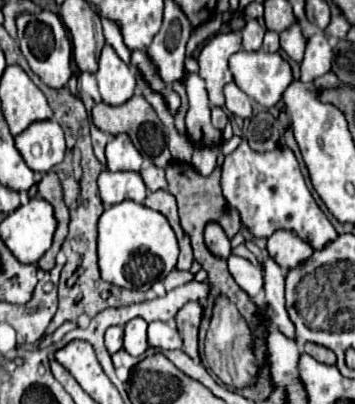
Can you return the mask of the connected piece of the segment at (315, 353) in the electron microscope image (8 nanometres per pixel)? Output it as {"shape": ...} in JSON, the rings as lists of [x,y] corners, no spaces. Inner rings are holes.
{"shape":[[[308,342],[308,344],[304,346],[304,350],[306,350],[312,358],[316,358],[318,362],[324,362],[324,364],[336,364],[336,356],[334,356],[334,352],[332,352],[330,348],[326,348],[326,346]]]}

